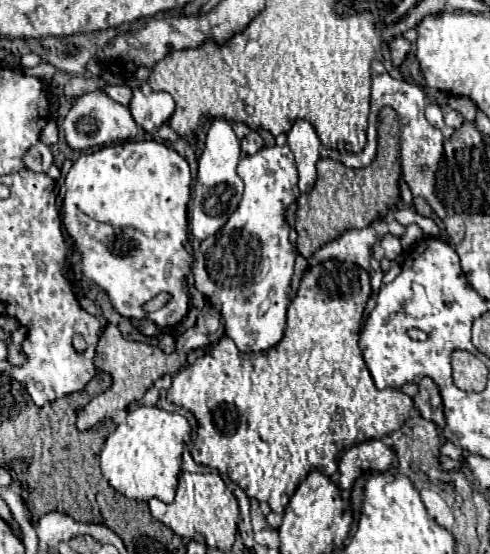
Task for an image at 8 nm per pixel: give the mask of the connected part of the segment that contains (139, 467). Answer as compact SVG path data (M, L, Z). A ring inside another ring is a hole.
M136 407L128 419L108 435L100 453L102 477L122 495L136 501L150 501L152 497L172 503L178 487L184 445L190 445L191 426L180 413L168 413L160 407Z

